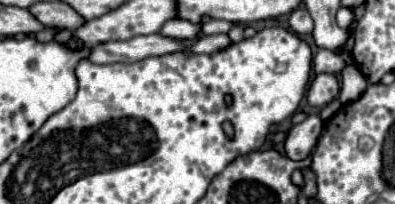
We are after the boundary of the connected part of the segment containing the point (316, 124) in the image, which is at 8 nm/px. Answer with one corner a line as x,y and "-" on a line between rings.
310,114
304,122
296,124
286,140
286,156
292,160
304,160
312,148
316,146
316,140
324,128
324,122
320,114

